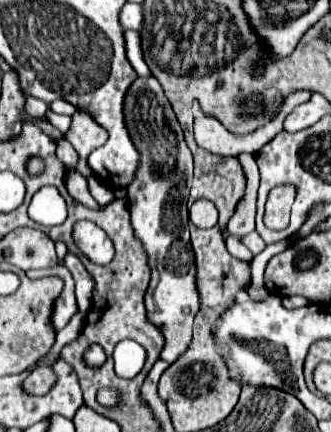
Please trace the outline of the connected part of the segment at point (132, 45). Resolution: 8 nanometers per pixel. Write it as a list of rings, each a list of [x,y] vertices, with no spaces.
[[[141,27],[139,29],[125,29],[124,28],[124,37],[126,43],[126,56],[131,63],[131,67],[137,71],[139,77],[149,77],[151,71],[149,67],[145,65],[143,61],[143,51],[141,48]]]

